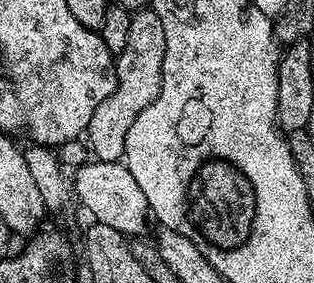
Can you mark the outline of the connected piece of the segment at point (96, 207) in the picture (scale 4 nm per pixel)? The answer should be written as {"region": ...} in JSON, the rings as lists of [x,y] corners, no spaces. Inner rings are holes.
{"region":[[[94,160],[87,162],[77,169],[72,176],[73,195],[77,203],[83,204],[90,211],[90,220],[112,226],[112,230],[121,232],[127,238],[138,238],[143,235],[146,228],[148,209],[144,190],[136,183],[136,178],[126,169],[125,163],[100,162]]]}

